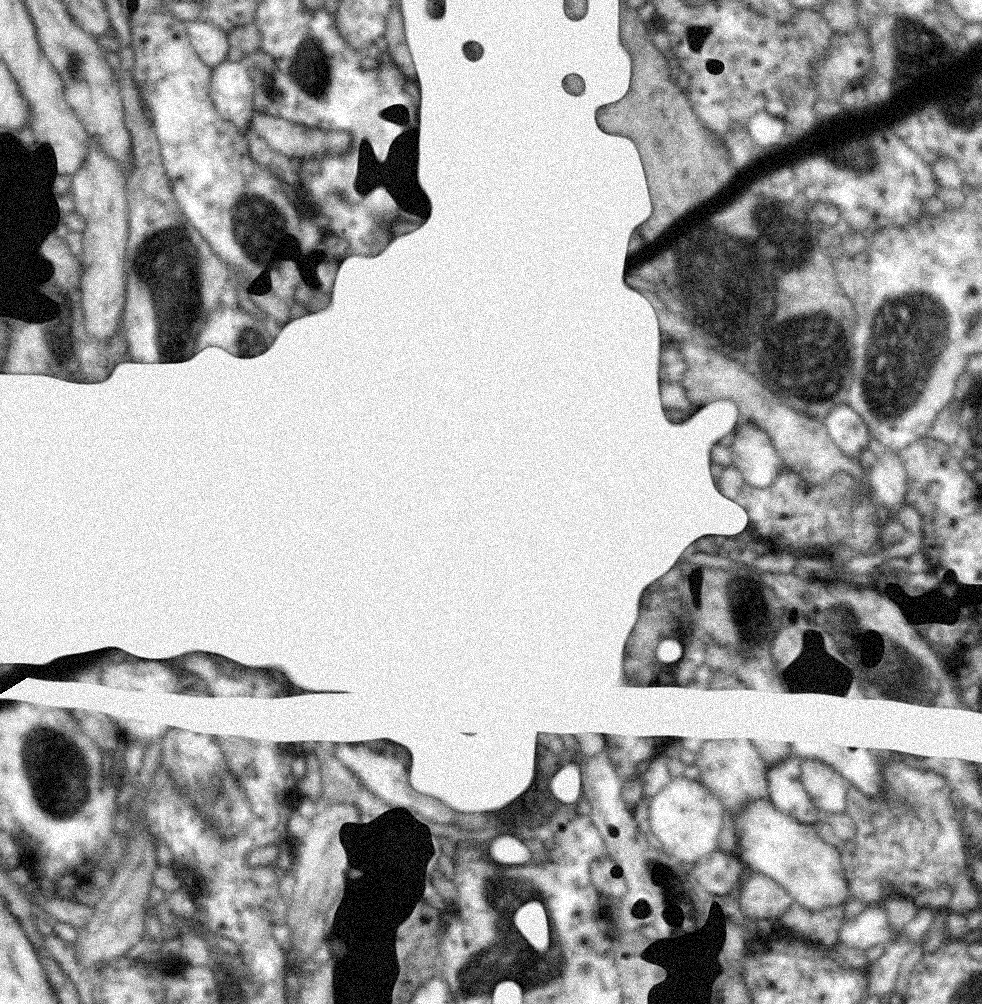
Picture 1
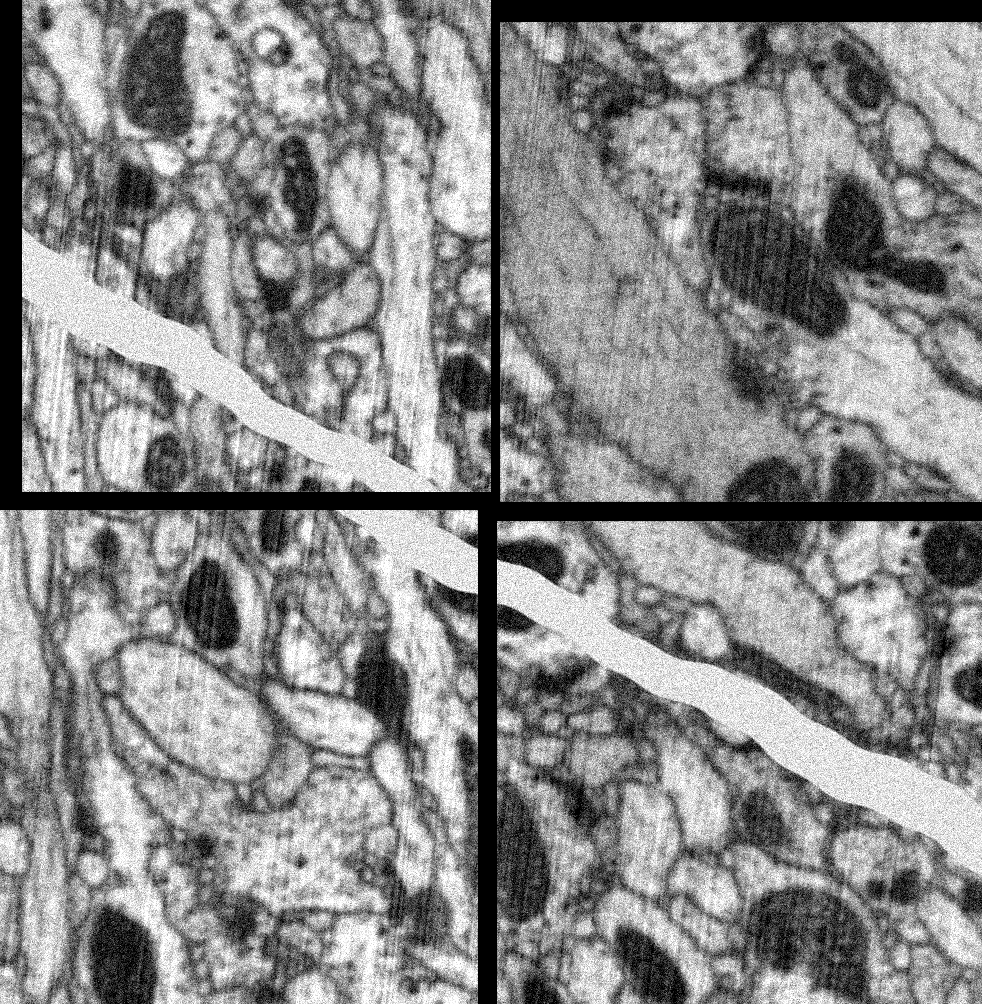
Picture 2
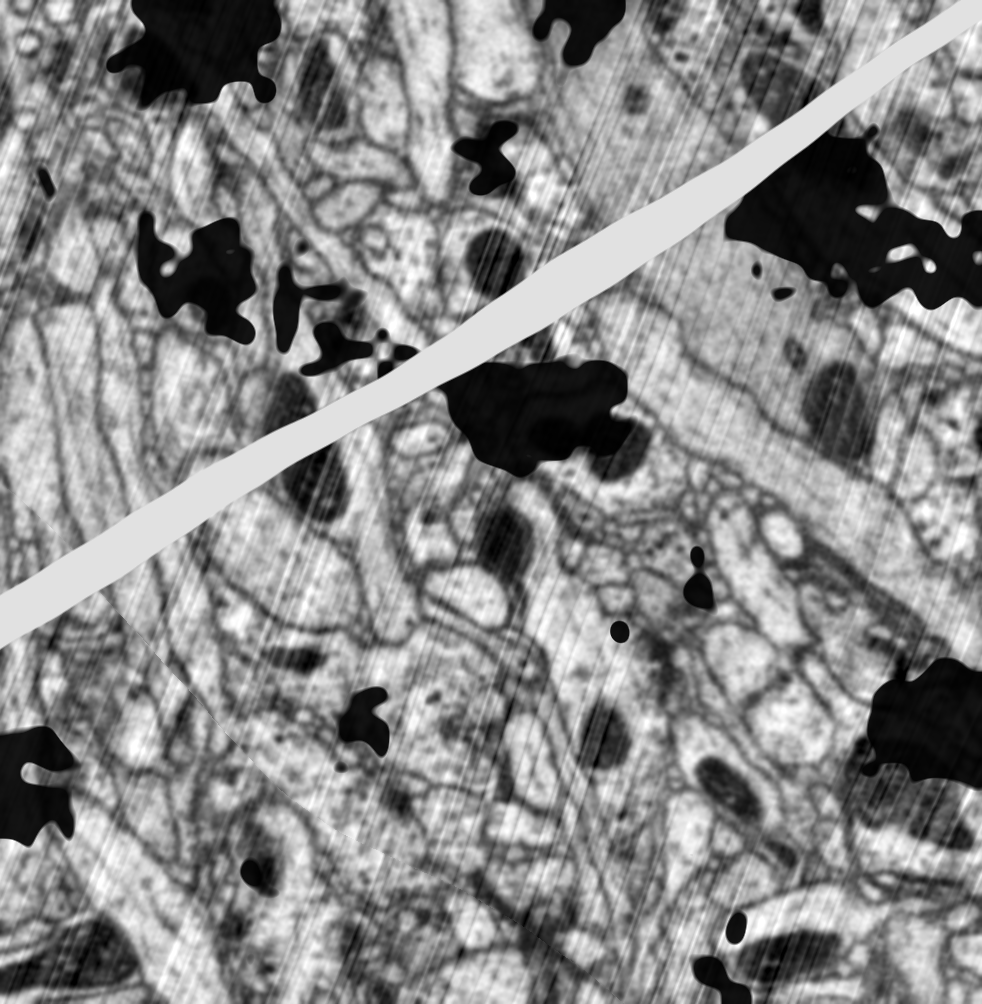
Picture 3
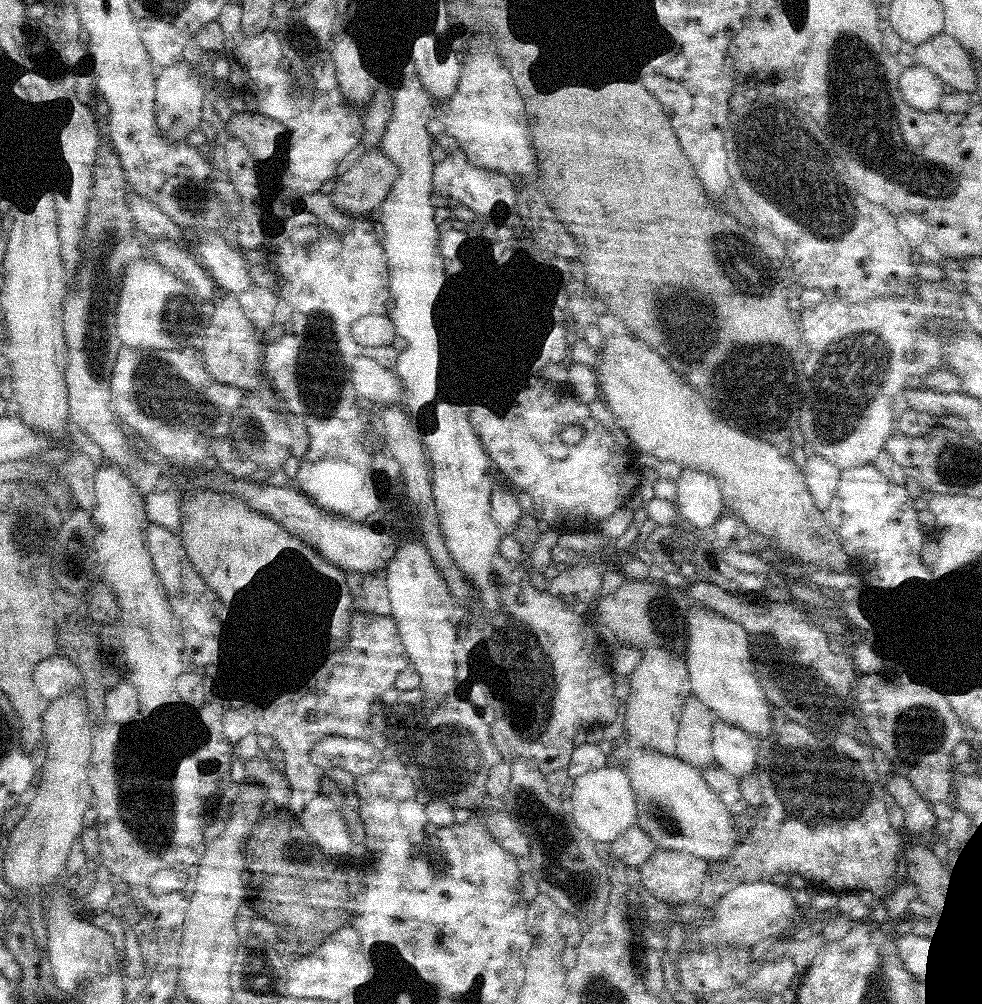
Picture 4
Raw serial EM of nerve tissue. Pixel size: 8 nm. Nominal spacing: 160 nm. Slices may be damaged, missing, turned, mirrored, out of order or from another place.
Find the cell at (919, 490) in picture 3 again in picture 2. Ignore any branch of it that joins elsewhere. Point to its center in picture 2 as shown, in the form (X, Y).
(847, 456)

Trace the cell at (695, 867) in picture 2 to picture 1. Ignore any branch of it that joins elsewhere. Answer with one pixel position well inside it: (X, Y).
(826, 788)

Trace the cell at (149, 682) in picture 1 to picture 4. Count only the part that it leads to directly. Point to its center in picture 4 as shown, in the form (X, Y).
(53, 676)

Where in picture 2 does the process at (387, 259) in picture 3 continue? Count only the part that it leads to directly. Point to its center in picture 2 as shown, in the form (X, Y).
(314, 474)

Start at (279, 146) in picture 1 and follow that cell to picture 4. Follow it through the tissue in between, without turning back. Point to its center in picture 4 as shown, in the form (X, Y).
(268, 141)

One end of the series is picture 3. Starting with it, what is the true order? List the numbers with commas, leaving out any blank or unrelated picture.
3, 2, 4, 1

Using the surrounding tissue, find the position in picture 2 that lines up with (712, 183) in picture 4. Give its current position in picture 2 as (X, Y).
(703, 301)

